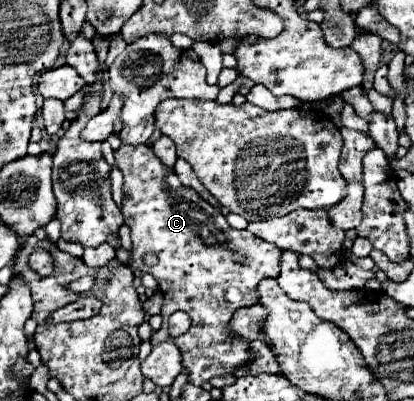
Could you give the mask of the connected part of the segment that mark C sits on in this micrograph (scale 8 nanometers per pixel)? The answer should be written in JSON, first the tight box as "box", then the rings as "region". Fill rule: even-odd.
{"box":[114,145,282,385],"region":[[[122,145],[118,151],[114,151],[114,157],[116,157],[116,167],[124,175],[122,215],[124,215],[124,223],[132,229],[132,267],[154,275],[164,295],[164,305],[160,313],[164,323],[152,335],[150,343],[158,345],[162,341],[172,339],[168,333],[168,317],[174,311],[184,311],[192,317],[192,327],[184,335],[174,337],[174,343],[184,353],[182,363],[190,371],[190,383],[202,385],[216,375],[232,373],[236,367],[248,361],[248,343],[234,339],[226,331],[226,325],[232,319],[232,313],[236,309],[250,307],[256,303],[256,285],[262,279],[278,277],[282,251],[276,245],[266,243],[264,239],[258,239],[246,229],[244,231],[232,229],[226,217],[218,211],[218,207],[212,207],[196,191],[192,191],[190,187],[184,187],[174,175],[174,171],[166,167],[148,145]],[[148,251],[158,257],[158,263],[154,267],[148,267],[142,259],[144,253]]]}

